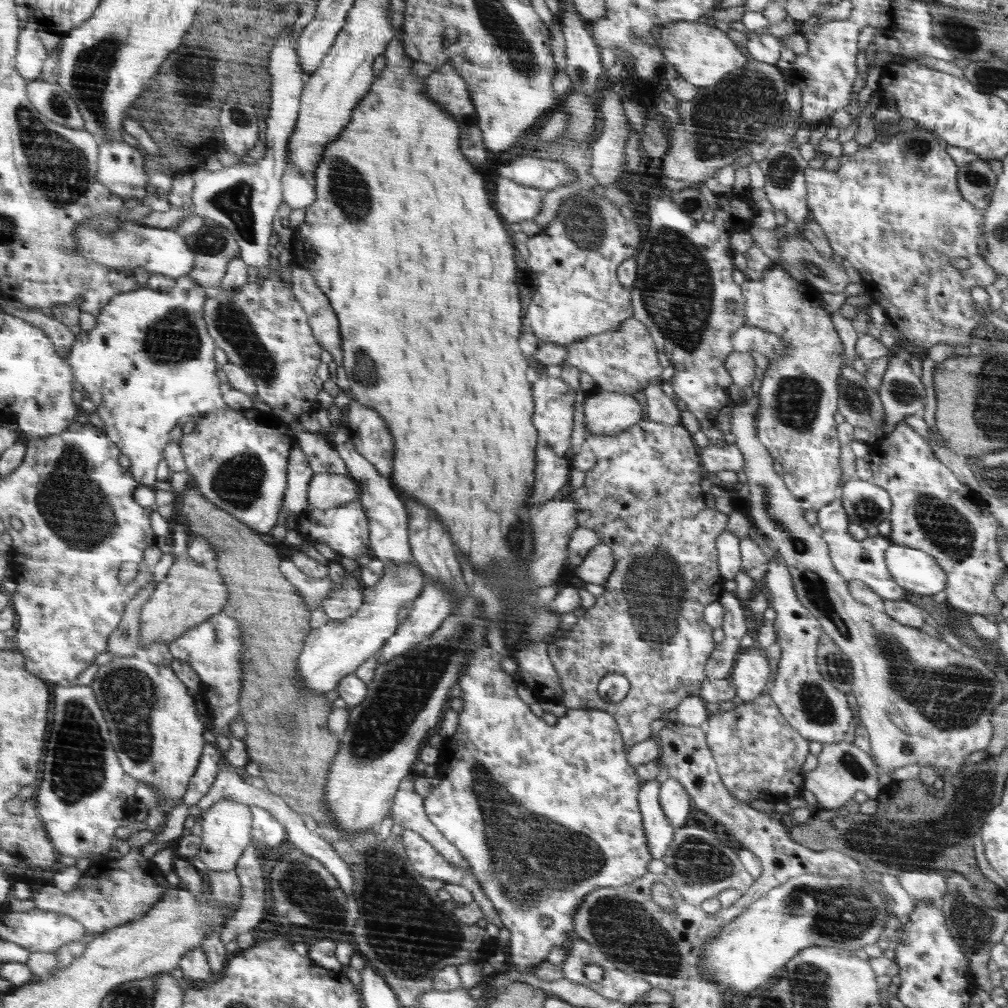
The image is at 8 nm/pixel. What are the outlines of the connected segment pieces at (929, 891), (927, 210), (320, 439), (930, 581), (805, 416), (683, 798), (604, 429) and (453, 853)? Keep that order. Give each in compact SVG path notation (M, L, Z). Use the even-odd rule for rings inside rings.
M906 870L897 878L912 899L922 902L939 902L948 888L946 874L940 870Z
M914 127L912 130L900 131L890 138L888 143L882 143L877 140L861 146L851 155L843 154L839 158L840 167L838 170L829 171L825 168L815 169L807 166L804 169L804 176L806 180L807 190L807 205L810 209L810 219L816 221L820 228L824 231L829 245L835 254L838 254L842 259L848 261L860 274L862 275L861 284L864 286L865 292L871 297L871 300L882 306L886 312L887 320L894 323L896 330L900 332L900 336L904 340L911 342L913 348L916 350L916 355L920 359L924 359L929 350L933 346L941 344L966 344L972 346L972 330L976 326L983 325L984 322L989 322L984 311L978 311L974 307L974 300L971 296L971 290L974 286L990 286L996 282L996 273L993 267L988 265L983 255L987 254L988 245L985 239L985 212L980 214L980 210L976 210L970 202L964 200L958 184L956 184L956 164L952 160L949 152L944 150L944 146L940 146L940 140L934 132L926 132L920 128ZM965 258L971 262L971 266L967 269L961 270L954 266L954 259Z
M298 421L290 423L290 430L294 430L294 436L298 437L298 446L308 460L308 467L313 470L313 474L347 474L345 463L330 442L328 434L310 433Z
M891 543L885 559L893 580L906 591L933 596L945 590L949 576L926 551Z
M773 264L763 271L763 278L754 281L746 280L742 285L745 302L742 312L746 313L745 325L758 327L762 330L780 335L786 342L786 349L780 358L768 359L768 368L758 391L759 404L756 410L757 437L764 443L773 462L782 466L785 486L801 504L804 512L823 509L836 499L838 480L840 480L840 444L836 440L836 421L834 414L838 410L838 380L842 374L840 354L844 352L838 332L834 330L828 312L822 310L821 292L808 282L796 282L784 267Z
M668 778L661 782L660 800L662 810L673 826L676 829L684 827L691 803L687 789L676 778Z
M594 391L583 402L584 428L590 436L612 436L636 425L644 416L642 405L630 394Z
M405 779L401 782L393 806L390 809L392 821L405 829L413 830L433 844L454 866L468 870L469 864L462 853L438 830L428 818L424 808L424 797L416 792L414 780Z

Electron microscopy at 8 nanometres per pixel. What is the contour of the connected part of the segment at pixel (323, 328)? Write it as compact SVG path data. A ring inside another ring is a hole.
M292 263L292 289L294 296L308 315L314 338L332 354L337 365L343 363L343 348L339 322L326 293L316 284L314 277L304 267Z

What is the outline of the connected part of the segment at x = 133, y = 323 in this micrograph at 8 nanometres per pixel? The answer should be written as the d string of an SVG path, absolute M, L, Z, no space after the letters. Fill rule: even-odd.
M189 275L179 277L176 288L171 291L144 286L140 290L121 294L102 311L94 330L82 331L68 358L73 363L77 381L89 392L97 406L107 434L130 458L133 476L142 485L151 488L158 484L158 468L167 459L165 452L173 441L172 430L186 417L202 418L230 407L218 376L218 370L222 368L216 362L216 348L219 346L210 334L206 319L208 300L205 287Z

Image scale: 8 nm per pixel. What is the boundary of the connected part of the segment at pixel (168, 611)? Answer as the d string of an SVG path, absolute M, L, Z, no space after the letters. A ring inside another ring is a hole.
M180 556L175 560L166 580L159 581L155 594L144 607L142 614L142 646L153 642L167 645L185 635L190 629L201 625L214 615L220 614L228 605L231 595L226 576L220 569L196 562L190 556Z

